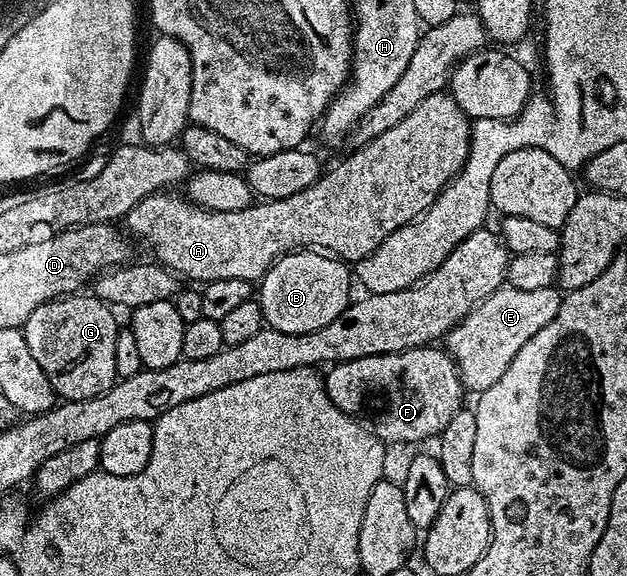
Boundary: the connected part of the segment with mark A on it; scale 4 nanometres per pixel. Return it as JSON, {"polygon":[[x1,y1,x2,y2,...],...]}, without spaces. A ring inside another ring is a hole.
{"polygon":[[449,92,433,93,428,95,428,99,424,99,424,103,420,103,420,107,416,107,416,111,412,111,412,115,407,115,401,123,396,123,396,127,384,131,384,135,380,135,380,139,372,139,372,143,355,148,351,157,344,158,339,165,334,165,331,169,329,166,318,178,318,181,312,183,312,187,304,187,304,191,296,191,296,195,288,195,284,199,276,199,275,201,263,200,261,203,250,205,244,211,208,211,204,207,191,203,181,192,159,191,140,199,140,203,136,203,136,207,132,207,132,211,126,213,124,225,129,236,135,242,143,241,154,252,153,260,157,264,166,269,171,269,179,278,185,279,187,277,190,280,187,282,190,283,205,283,216,279,244,279,254,283,265,275,285,253,293,253,299,249,311,248,315,251,329,251,333,256,347,263,357,263,360,259,372,255,376,251,376,247,380,247,380,243,384,243,384,239,388,239,388,235,392,235,392,231,404,227,410,221,417,221,428,207,432,207,432,203,447,183,453,177,457,177,468,159,471,124,471,118,467,117,466,112,458,106,456,99,450,96]]}

